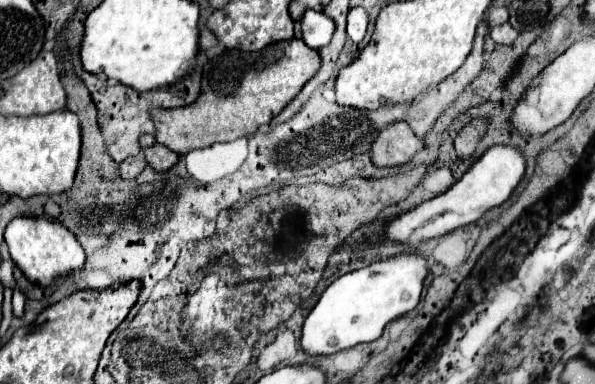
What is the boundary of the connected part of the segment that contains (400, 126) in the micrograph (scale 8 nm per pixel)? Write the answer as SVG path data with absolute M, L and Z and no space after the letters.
M396 121L378 133L372 143L370 157L376 167L402 165L408 163L420 149L424 149L424 143L414 135L410 125L406 121Z

